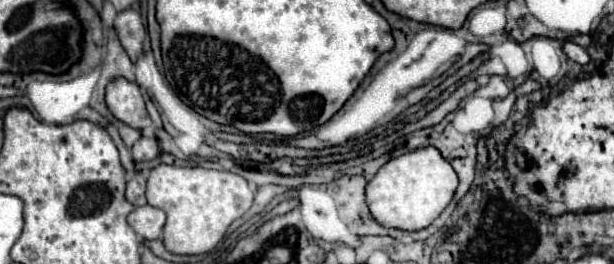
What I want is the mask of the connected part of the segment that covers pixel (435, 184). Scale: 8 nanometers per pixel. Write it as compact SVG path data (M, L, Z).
M423 147L405 153L385 163L377 175L367 183L365 195L371 215L385 227L397 227L405 231L419 231L429 227L449 205L457 191L455 169L443 159L437 147Z

